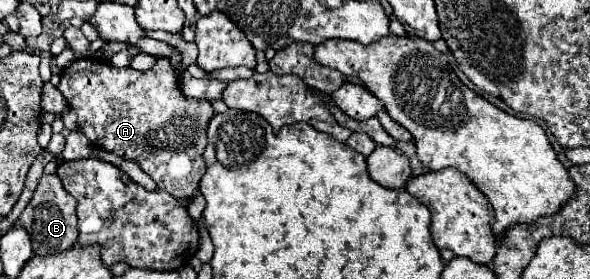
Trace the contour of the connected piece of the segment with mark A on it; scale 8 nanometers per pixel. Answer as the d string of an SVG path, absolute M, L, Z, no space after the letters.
M79 58L61 72L59 90L65 96L69 108L77 112L77 126L93 146L113 152L125 160L135 160L141 170L147 172L157 182L157 186L169 192L173 198L193 196L201 176L205 174L201 152L207 144L205 128L215 110L209 100L183 96L179 90L179 78L171 68L169 58L159 58L157 64L145 72L137 72L133 68L117 68L109 62Z

